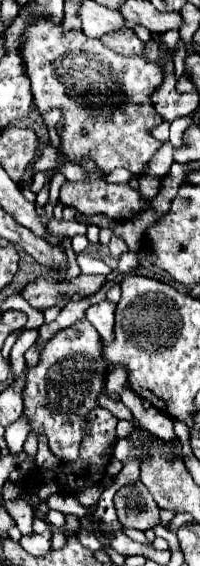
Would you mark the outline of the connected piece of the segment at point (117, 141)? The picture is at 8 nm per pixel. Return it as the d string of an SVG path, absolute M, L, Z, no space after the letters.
M39 18L23 32L23 64L31 80L31 90L39 112L49 112L57 106L63 108L65 128L61 132L63 152L71 162L91 158L103 172L115 168L127 168L133 174L141 174L149 158L159 150L161 142L149 134L149 128L161 122L161 116L151 104L151 94L163 82L163 70L155 62L141 56L121 56L107 50L99 40L87 38L79 30L63 30L61 24L53 24L47 18Z

